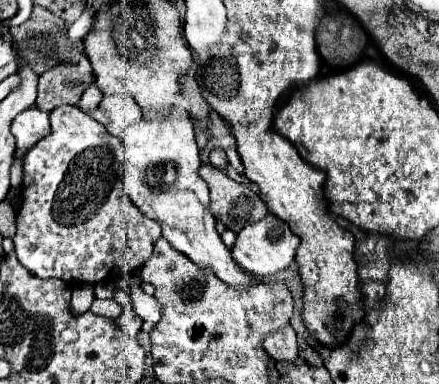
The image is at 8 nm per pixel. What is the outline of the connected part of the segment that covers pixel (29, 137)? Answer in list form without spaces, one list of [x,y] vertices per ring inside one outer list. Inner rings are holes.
[[[29,108],[21,112],[11,122],[11,134],[17,140],[17,154],[23,156],[33,144],[45,138],[51,132],[49,128],[49,114],[39,108]]]

